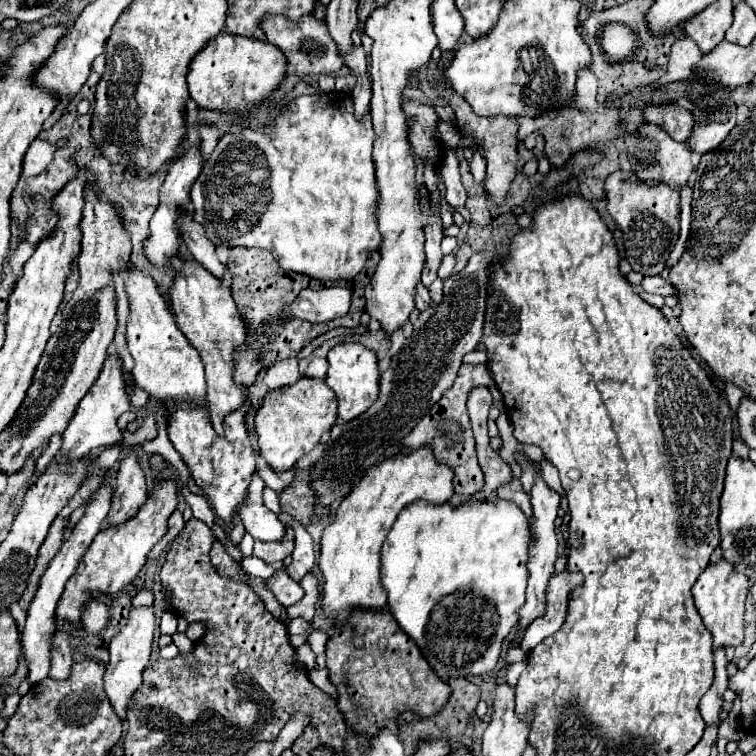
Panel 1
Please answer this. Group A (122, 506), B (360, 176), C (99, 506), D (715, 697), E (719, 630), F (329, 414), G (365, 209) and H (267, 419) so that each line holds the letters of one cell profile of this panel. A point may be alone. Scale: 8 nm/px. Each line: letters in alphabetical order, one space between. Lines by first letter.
A
B G
C
D
E
F H

